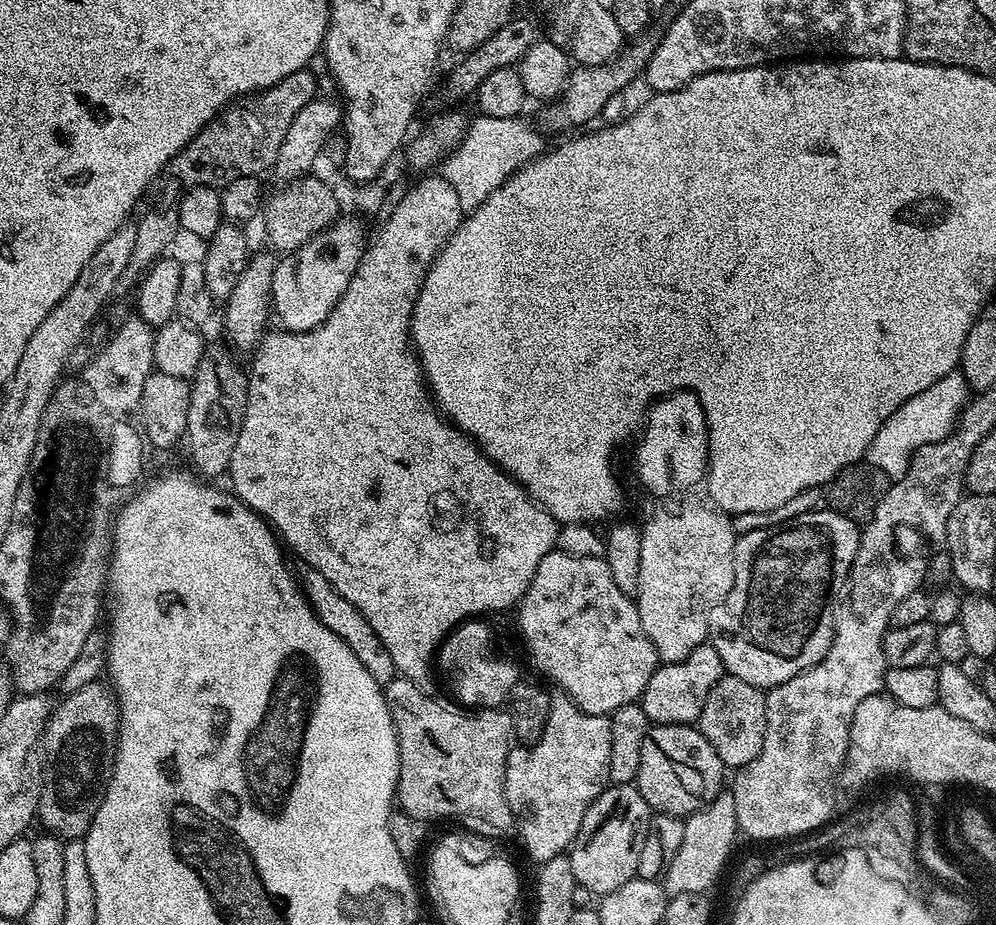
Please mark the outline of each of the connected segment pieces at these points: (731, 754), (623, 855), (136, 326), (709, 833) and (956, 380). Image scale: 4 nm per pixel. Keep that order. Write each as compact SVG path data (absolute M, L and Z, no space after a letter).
M724 675L710 690L710 698L706 698L706 706L702 706L702 714L698 721L700 733L714 746L714 754L722 761L725 769L739 770L745 768L762 750L764 731L766 730L766 706L764 705L765 693L750 682L742 682L737 676Z
M635 783L605 787L586 810L582 826L572 839L570 859L576 883L594 894L603 894L618 890L622 882L633 880L638 870L638 854L642 854L642 842L646 838L648 821L653 815L646 798L642 798Z
M133 318L128 320L112 336L112 341L83 368L89 378L86 386L90 386L93 401L101 409L116 408L117 413L127 413L127 408L135 409L142 398L142 386L146 386L146 378L154 371L154 342L156 334L151 324L145 320Z
M721 791L719 796L709 802L699 812L693 812L684 820L682 846L678 854L669 862L662 877L662 887L669 896L690 894L691 892L708 892L711 884L720 876L732 847L738 837L736 822L736 800L731 791Z
M949 374L943 376L932 386L914 394L915 400L924 400L928 396L928 408L906 408L904 405L895 412L882 429L878 430L880 440L874 437L870 449L871 463L877 468L882 469L889 478L899 478L908 472L908 466L913 456L925 448L927 444L938 443L939 440L945 440L956 427L956 421L959 420L964 405L970 399L970 389L968 381L960 374Z

